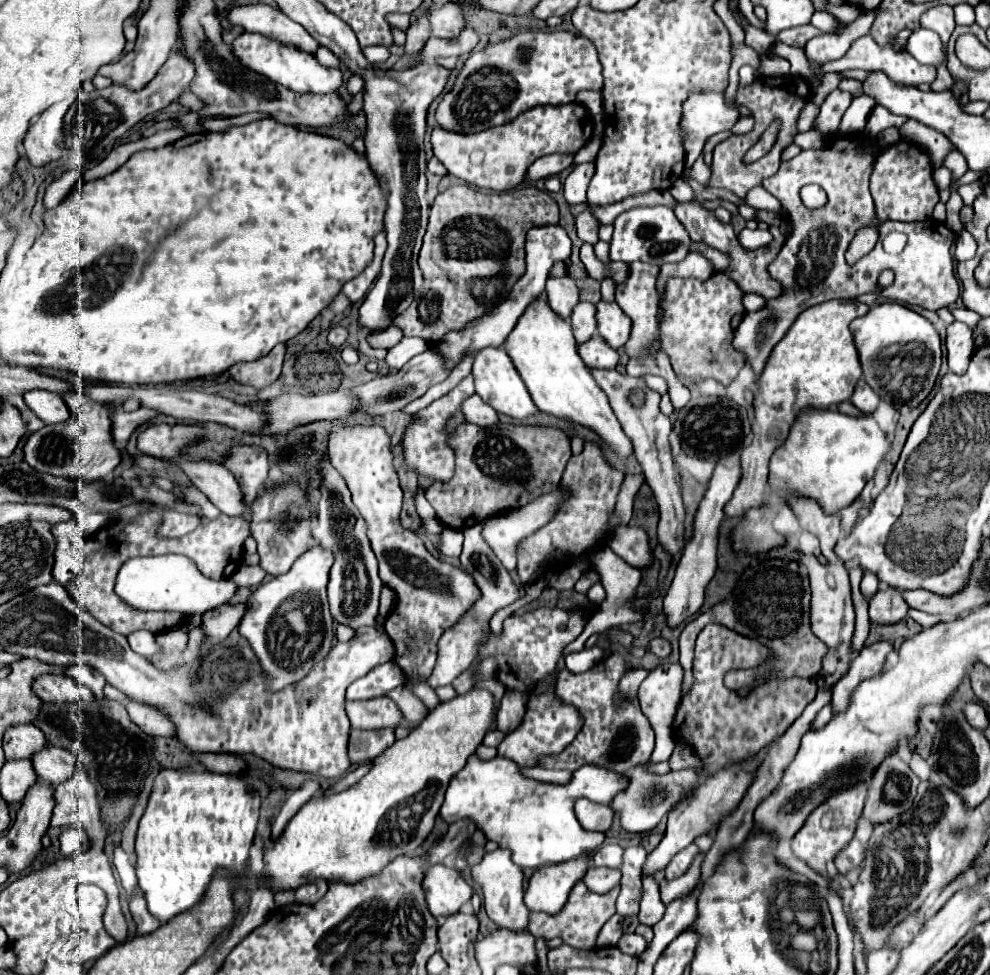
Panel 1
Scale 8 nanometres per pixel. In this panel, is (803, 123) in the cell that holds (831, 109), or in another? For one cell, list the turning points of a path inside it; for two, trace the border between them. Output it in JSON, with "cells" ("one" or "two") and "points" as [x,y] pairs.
{"cells":"two","points":[[815,130],[815,122],[819,115],[819,106]]}

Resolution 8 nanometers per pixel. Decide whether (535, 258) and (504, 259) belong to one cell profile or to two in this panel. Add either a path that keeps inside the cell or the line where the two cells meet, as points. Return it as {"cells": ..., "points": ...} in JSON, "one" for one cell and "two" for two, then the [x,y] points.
{"cells":"two","points":[[488,311],[502,304],[503,300],[506,300],[513,286],[525,273],[526,233],[532,227],[559,224]]}

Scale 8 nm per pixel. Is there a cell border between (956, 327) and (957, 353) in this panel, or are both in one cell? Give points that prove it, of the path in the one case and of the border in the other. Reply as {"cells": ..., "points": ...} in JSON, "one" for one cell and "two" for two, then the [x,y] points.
{"cells":"one","points":[[966,345]]}

